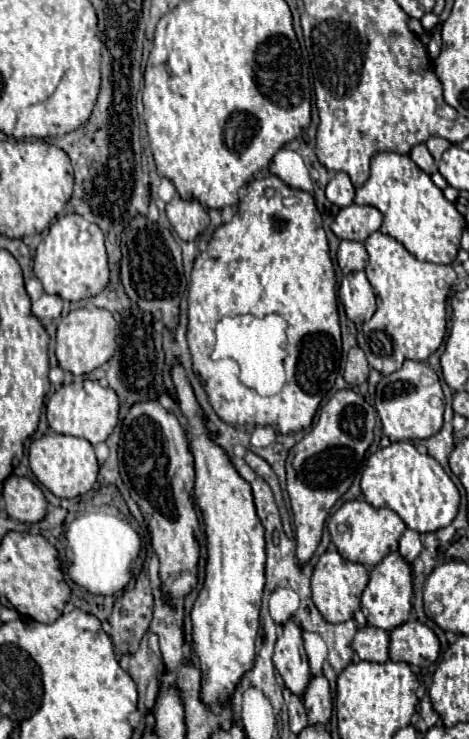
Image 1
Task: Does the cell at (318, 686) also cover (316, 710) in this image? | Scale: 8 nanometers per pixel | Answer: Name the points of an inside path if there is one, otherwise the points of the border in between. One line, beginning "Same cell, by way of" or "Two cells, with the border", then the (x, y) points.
Same cell, by way of (312, 697), (317, 708)

